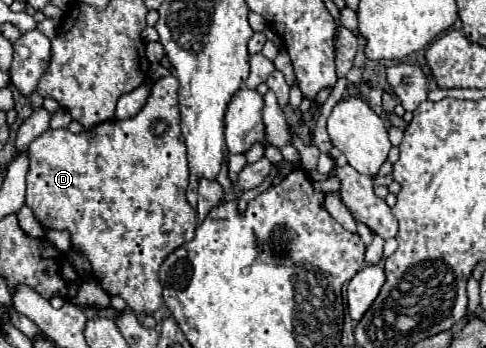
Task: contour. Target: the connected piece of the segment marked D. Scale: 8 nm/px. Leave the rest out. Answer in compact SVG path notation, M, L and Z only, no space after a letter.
M164 76L160 78L154 86L152 92L144 104L144 108L128 120L106 120L102 124L96 124L90 130L82 130L80 134L72 134L68 128L60 130L46 130L42 136L38 136L30 148L28 148L28 160L30 160L30 170L26 176L26 206L34 212L36 220L50 230L68 230L70 232L70 242L76 252L82 252L82 256L90 262L94 280L106 290L110 296L120 296L128 304L130 310L142 312L142 314L152 314L162 306L162 284L158 280L158 270L160 264L166 260L170 252L174 252L178 246L190 242L194 238L196 230L196 210L188 204L186 200L186 188L188 188L188 160L186 160L186 146L184 138L180 132L180 110L178 110L178 80L174 76Z

